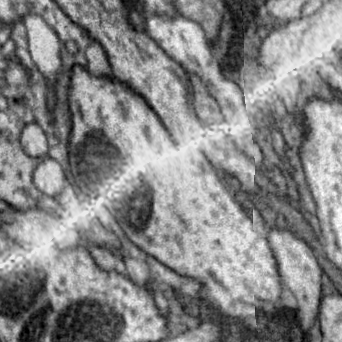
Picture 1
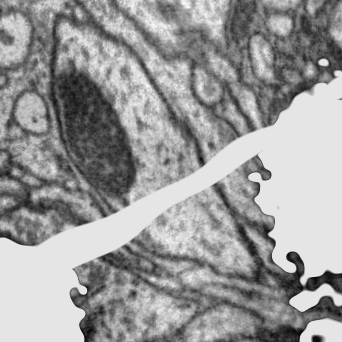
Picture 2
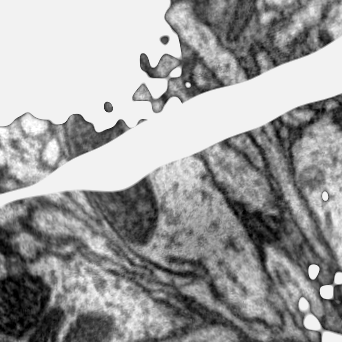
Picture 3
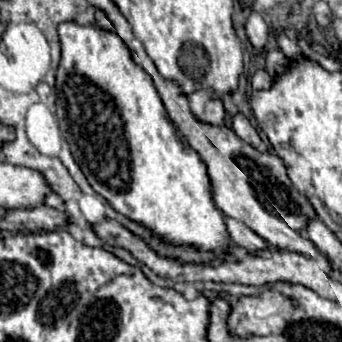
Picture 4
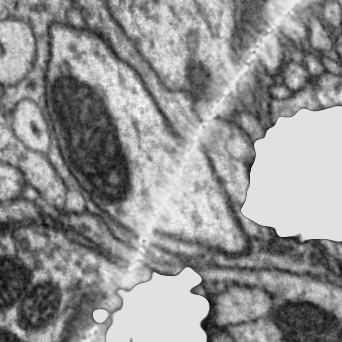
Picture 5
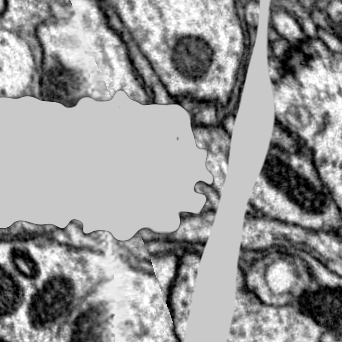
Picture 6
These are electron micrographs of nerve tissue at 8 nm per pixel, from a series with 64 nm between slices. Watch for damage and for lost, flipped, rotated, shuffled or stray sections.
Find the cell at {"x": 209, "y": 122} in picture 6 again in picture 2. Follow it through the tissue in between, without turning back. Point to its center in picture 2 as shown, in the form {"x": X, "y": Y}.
{"x": 210, "y": 90}

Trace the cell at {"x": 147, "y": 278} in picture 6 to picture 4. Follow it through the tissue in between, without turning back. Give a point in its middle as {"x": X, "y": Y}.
{"x": 51, "y": 304}

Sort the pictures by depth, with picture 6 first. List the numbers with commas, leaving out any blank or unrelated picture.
6, 4, 5, 2, 3, 1

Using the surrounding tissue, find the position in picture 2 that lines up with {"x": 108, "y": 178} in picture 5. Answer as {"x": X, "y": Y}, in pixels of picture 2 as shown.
{"x": 107, "y": 162}

